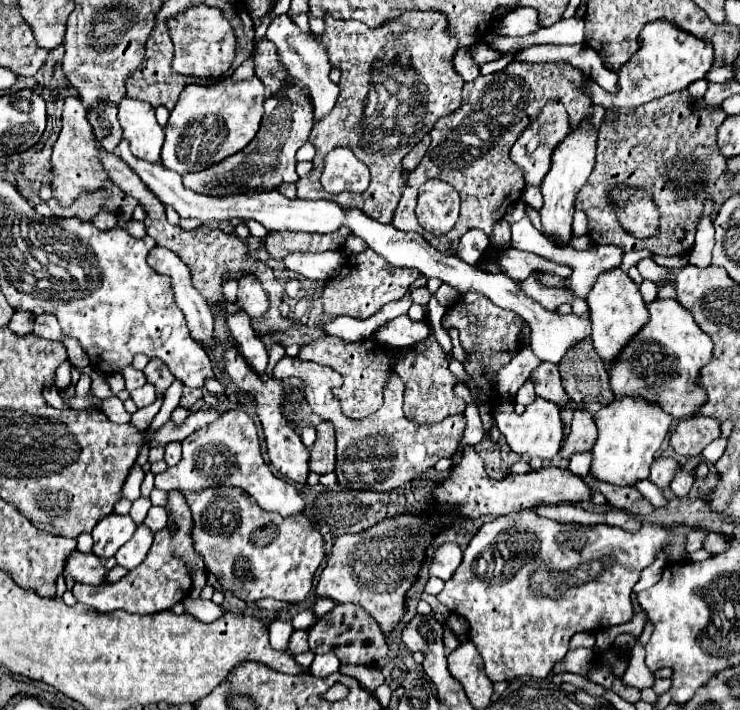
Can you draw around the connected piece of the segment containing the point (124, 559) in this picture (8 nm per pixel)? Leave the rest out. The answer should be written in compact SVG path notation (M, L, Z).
M137 525L135 535L115 553L117 565L125 569L135 569L139 563L143 563L151 543L153 543L153 531L147 529L147 525Z

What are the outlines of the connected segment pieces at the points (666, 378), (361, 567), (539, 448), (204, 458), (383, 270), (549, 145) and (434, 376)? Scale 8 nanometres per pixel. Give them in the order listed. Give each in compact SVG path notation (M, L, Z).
M655 299L647 305L649 323L623 347L621 355L607 365L609 385L615 397L641 395L657 401L675 419L691 417L707 395L697 385L699 369L711 359L713 341L707 337L675 299Z
M399 515L357 535L341 535L327 557L327 567L317 583L317 595L329 597L337 603L361 605L381 625L385 637L389 637L391 629L403 615L403 599L407 589L417 579L419 565L425 559L425 547L439 527L449 521L451 519L419 519L415 515Z
M535 397L535 401L531 405L527 405L527 409L519 417L513 417L513 403L511 401L501 401L495 407L495 419L497 419L499 431L507 439L507 445L515 453L519 453L527 459L531 459L531 457L551 459L561 449L563 421L561 421L561 409L553 401L547 401L543 397Z
M241 409L227 411L221 419L197 429L183 443L181 461L175 467L169 467L161 475L155 475L155 487L163 491L199 491L209 487L241 487L247 491L261 509L279 513L283 517L303 513L305 501L291 483L271 473L269 465L261 457L257 425Z
M365 249L363 253L349 255L341 275L325 285L323 297L321 297L323 311L329 317L349 315L349 317L357 317L357 319L367 319L373 313L377 313L385 303L401 299L417 277L419 277L419 273L415 273L415 269L393 267L387 261L383 261L383 257L379 257L373 249Z
M551 101L549 105L543 107L541 115L531 121L527 131L523 131L519 141L513 145L511 159L523 169L523 177L525 177L527 185L539 187L543 183L543 177L547 175L547 169L551 169L551 153L555 151L555 145L559 145L559 141L563 141L563 137L567 137L567 133L569 133L569 121L567 119L569 119L569 115L567 115L565 107L555 105Z
M427 339L425 343L409 347L405 357L397 363L395 371L401 375L405 383L405 395L403 395L403 411L405 417L417 425L433 425L443 421L447 415L463 413L465 401L453 395L453 385L459 381L455 375L451 375L449 363L445 361L443 349L437 345L435 339Z

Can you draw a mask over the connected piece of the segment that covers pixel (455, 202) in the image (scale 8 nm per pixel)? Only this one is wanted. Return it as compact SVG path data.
M427 181L418 198L415 212L421 226L437 236L447 234L459 217L459 193L445 181Z

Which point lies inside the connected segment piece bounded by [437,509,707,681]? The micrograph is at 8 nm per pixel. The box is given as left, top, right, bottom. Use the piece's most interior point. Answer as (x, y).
(526, 584)

